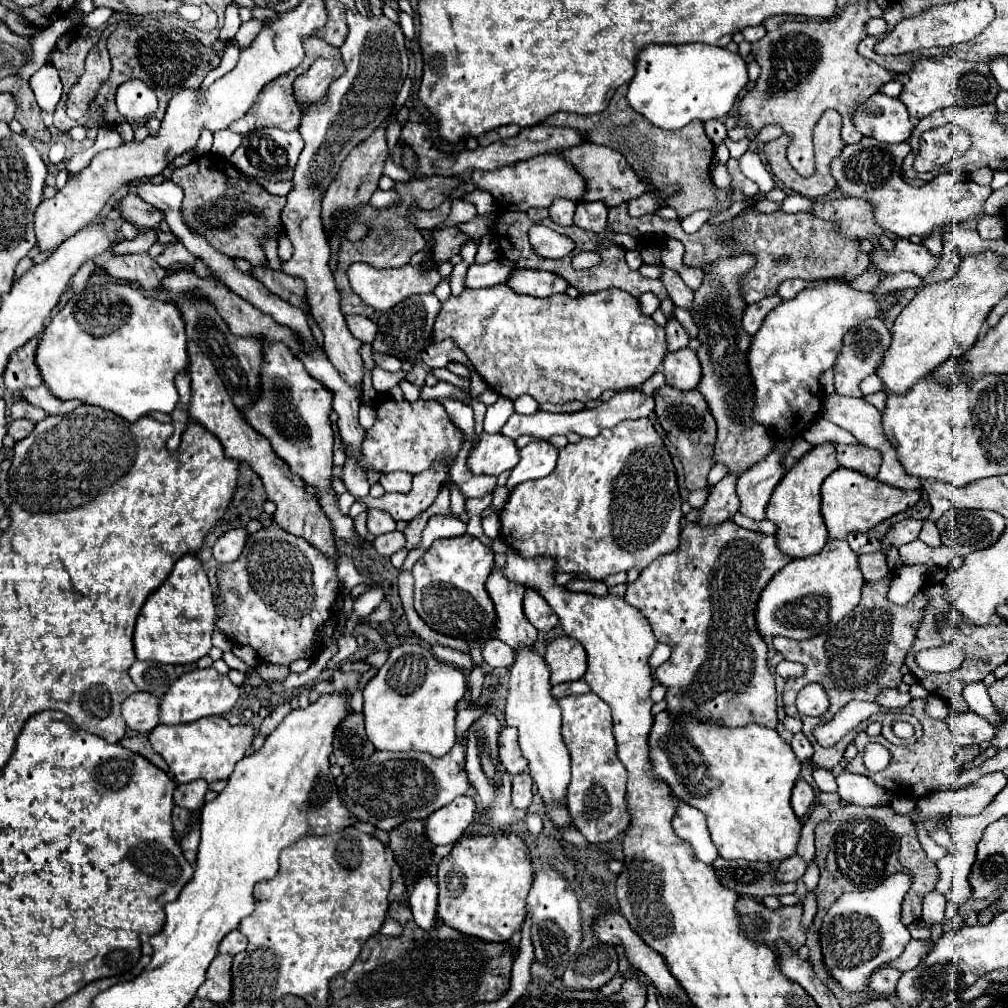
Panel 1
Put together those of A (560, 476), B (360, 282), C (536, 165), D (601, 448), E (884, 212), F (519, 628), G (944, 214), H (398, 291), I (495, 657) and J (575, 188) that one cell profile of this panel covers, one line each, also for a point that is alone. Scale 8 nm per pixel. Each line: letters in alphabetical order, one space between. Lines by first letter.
A D
B H
C J
E G
F
I

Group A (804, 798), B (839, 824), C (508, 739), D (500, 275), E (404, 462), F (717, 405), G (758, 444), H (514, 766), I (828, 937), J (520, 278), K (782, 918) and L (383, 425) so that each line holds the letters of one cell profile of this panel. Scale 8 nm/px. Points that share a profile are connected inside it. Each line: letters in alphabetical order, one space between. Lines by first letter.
A
B
C H
D
E L
F G
I
J
K

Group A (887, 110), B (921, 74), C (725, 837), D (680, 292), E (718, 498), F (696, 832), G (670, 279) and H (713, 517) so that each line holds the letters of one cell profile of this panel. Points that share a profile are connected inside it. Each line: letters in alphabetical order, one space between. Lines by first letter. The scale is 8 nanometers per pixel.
A
B
C
D G
E H
F

